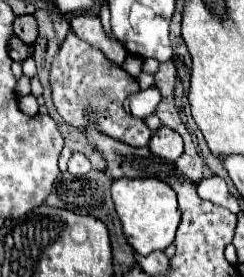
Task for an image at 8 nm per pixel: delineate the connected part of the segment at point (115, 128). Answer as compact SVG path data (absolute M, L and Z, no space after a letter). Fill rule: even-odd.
M73 31L67 33L61 49L57 51L51 67L51 91L53 91L53 103L57 113L63 117L65 123L73 127L87 125L87 119L83 117L85 109L93 109L95 123L99 129L133 147L147 147L151 139L151 131L145 125L143 119L131 117L131 113L125 111L123 103L131 93L139 91L137 81L125 73L119 65L111 63L99 49L91 47L89 43L81 41Z

